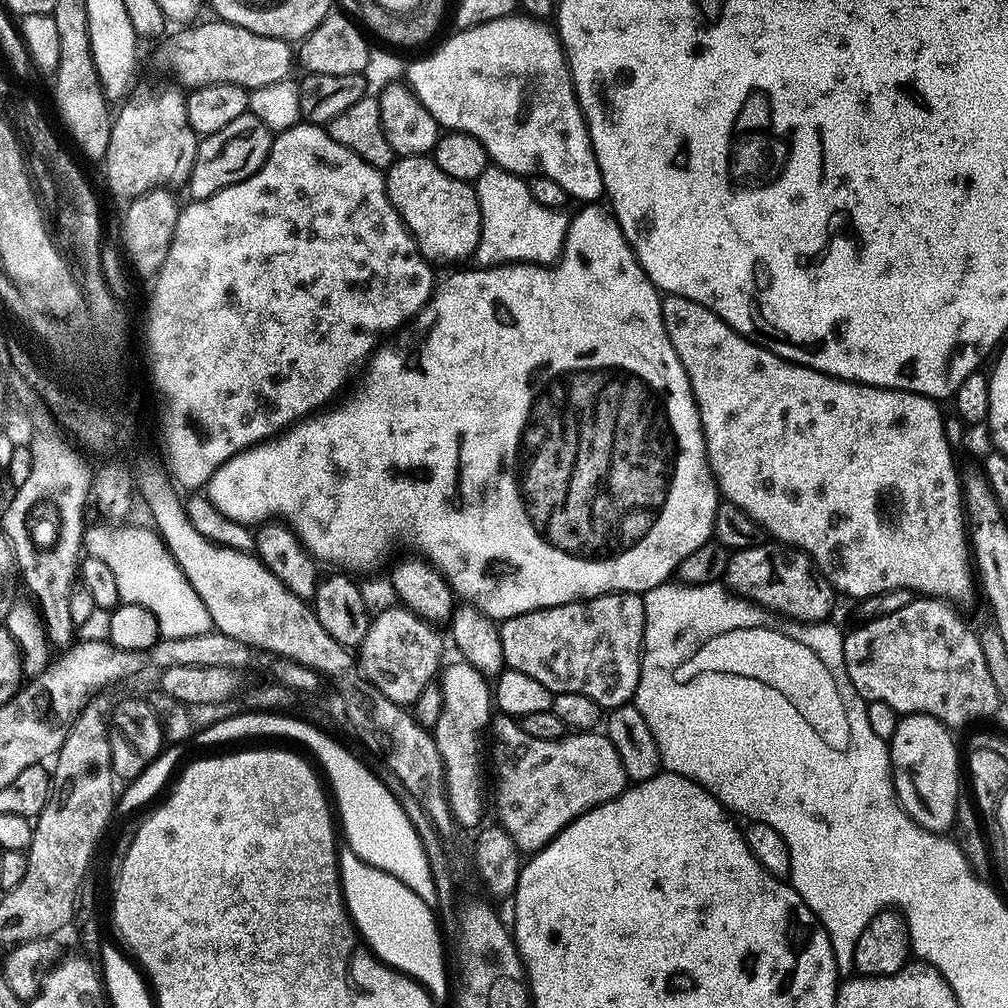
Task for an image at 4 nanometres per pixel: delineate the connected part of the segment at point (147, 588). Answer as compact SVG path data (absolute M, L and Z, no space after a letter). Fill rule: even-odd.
M102 523L104 524L96 524L93 528L91 525L87 529L86 552L94 558L102 558L102 562L106 562L110 570L114 570L118 594L123 603L138 604L142 601L158 618L161 637L166 640L177 640L213 631L214 625L208 607L186 578L175 556L169 552L167 545L151 527L116 528L120 526ZM140 576L148 576L141 592Z

